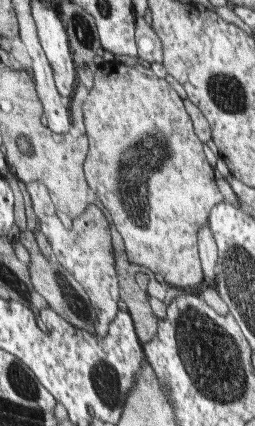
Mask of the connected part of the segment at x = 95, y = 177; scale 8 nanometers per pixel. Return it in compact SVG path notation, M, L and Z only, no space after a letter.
M98 61L93 67L94 84L89 90L86 100L83 102L82 112L86 136L88 137L89 148L86 160L83 164L85 177L90 189L98 196L100 204L108 209L108 214L112 217L114 228L122 235L125 251L129 260L136 266L146 266L156 274L160 274L165 282L171 286L185 287L200 284L203 281L203 264L199 256L199 232L200 226L208 223L208 217L212 212L212 207L224 201L222 194L218 192L216 180L214 180L214 172L212 166L206 162L204 158L204 150L202 150L202 142L195 134L193 123L184 109L182 98L170 87L170 84L164 78L156 76L149 66L140 64L139 66L126 66L116 61L102 62Z

